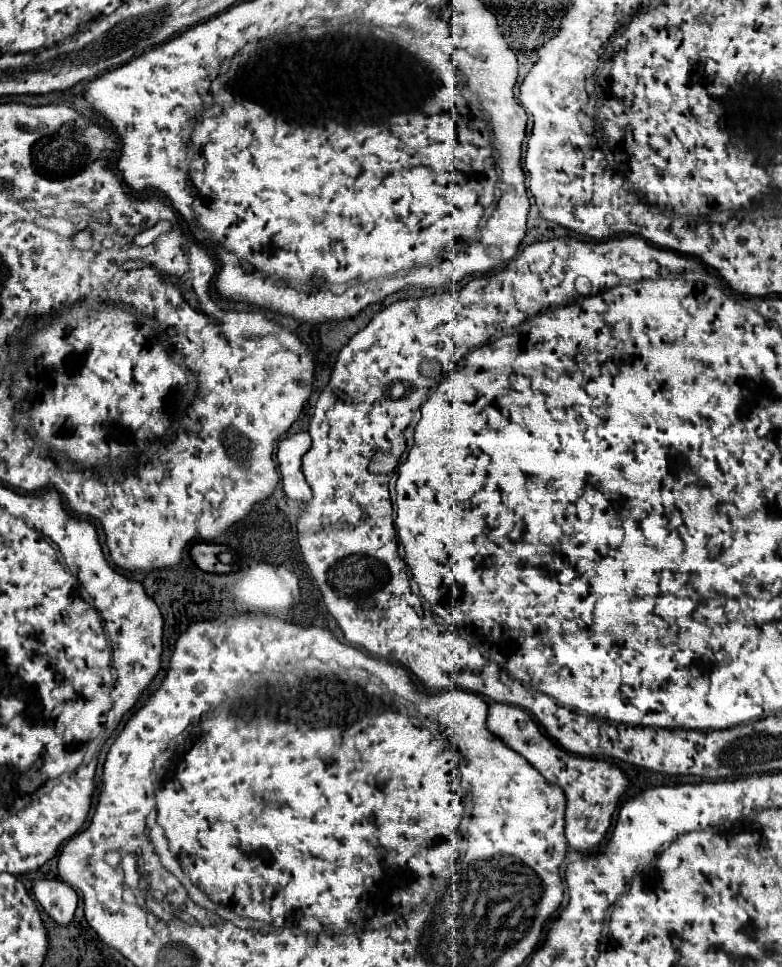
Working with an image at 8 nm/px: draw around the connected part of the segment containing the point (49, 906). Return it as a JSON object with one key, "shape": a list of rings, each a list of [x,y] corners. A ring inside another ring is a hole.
{"shape":[[[40,879],[34,883],[32,893],[42,909],[60,925],[68,925],[74,917],[78,895],[60,879]]]}

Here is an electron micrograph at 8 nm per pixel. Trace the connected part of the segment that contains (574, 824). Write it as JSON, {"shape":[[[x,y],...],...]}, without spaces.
{"shape":[[[488,703],[488,729],[500,737],[512,751],[520,753],[532,767],[536,767],[548,781],[560,785],[566,793],[566,839],[576,851],[588,851],[598,847],[612,821],[618,799],[632,787],[628,775],[606,759],[574,757],[560,745],[550,741],[536,721],[520,707],[506,703]]]}

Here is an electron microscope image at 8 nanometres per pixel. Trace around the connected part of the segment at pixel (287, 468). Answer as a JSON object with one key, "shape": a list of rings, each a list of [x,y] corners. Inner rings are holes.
{"shape":[[[300,431],[296,435],[290,435],[280,441],[278,445],[278,469],[282,475],[282,487],[284,493],[290,499],[308,503],[312,499],[312,489],[306,483],[306,477],[302,473],[302,455],[310,449],[310,435],[306,431]]]}

